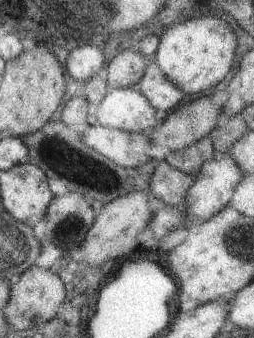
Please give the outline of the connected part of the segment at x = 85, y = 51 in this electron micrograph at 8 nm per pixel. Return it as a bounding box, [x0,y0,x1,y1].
[66,45,105,81]

